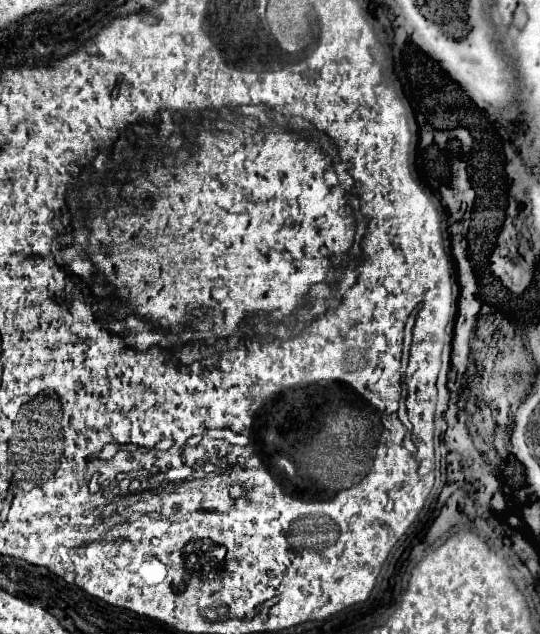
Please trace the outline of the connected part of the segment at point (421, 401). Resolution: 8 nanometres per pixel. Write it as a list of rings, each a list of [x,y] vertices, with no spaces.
[[[436,387],[428,389],[414,389],[414,393],[406,397],[406,407],[408,407],[408,419],[412,423],[412,441],[418,447],[418,453],[426,459],[432,459],[432,433],[434,433],[434,405],[436,405]]]

